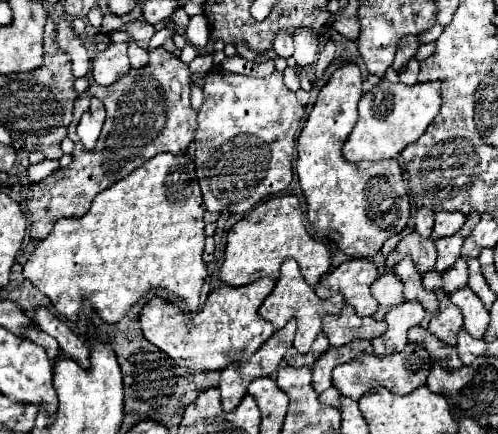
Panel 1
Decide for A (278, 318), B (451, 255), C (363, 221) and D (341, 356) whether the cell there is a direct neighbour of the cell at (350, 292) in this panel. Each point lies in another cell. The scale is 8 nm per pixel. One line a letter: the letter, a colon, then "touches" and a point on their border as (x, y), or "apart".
A: touches (330, 296)
B: apart
C: touches (360, 257)
D: apart

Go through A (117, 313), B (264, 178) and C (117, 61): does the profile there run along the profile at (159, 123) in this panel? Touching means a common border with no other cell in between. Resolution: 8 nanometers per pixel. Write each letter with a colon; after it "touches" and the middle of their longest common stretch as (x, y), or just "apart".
A: touches (106, 188)
B: touches (197, 126)
C: touches (114, 82)

